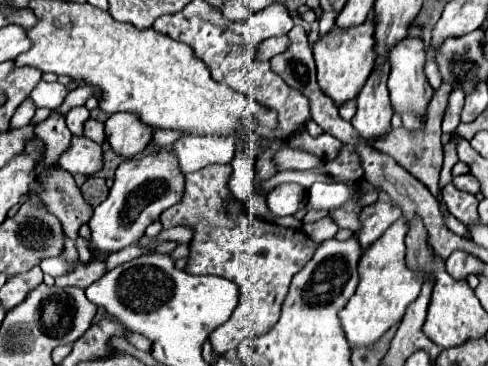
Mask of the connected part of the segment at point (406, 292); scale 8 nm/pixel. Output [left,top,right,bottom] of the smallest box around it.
[340,218,424,346]

